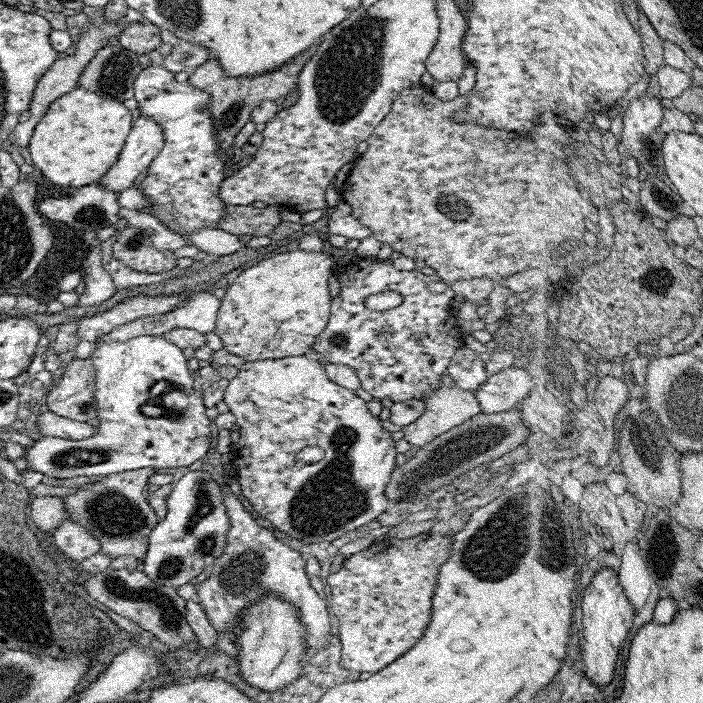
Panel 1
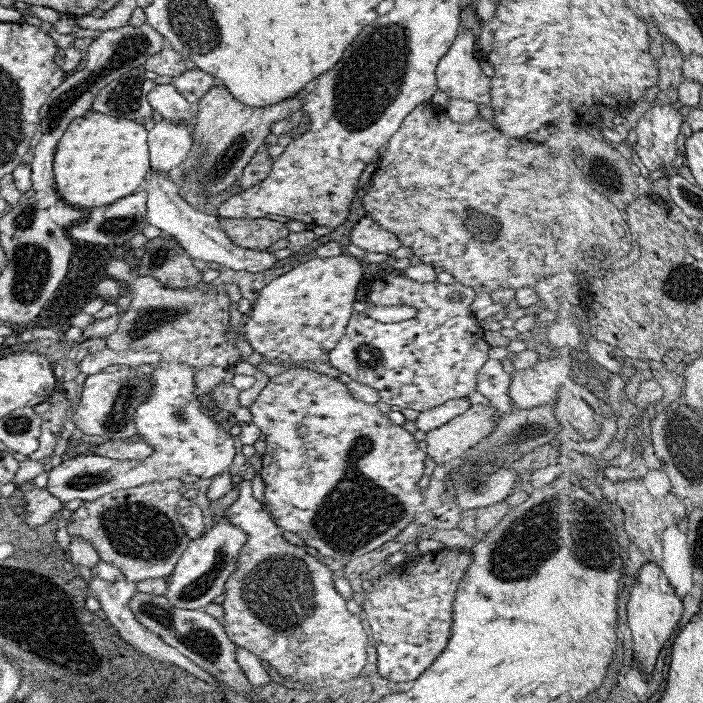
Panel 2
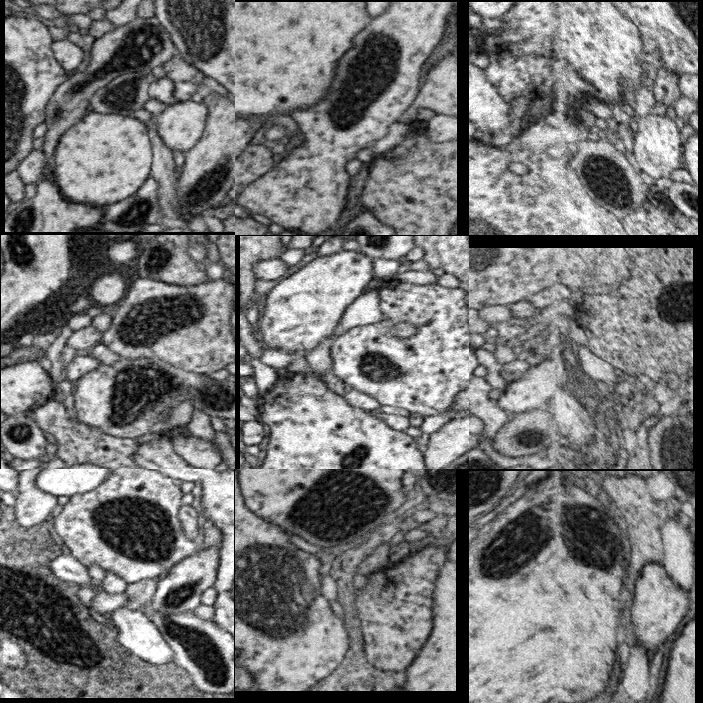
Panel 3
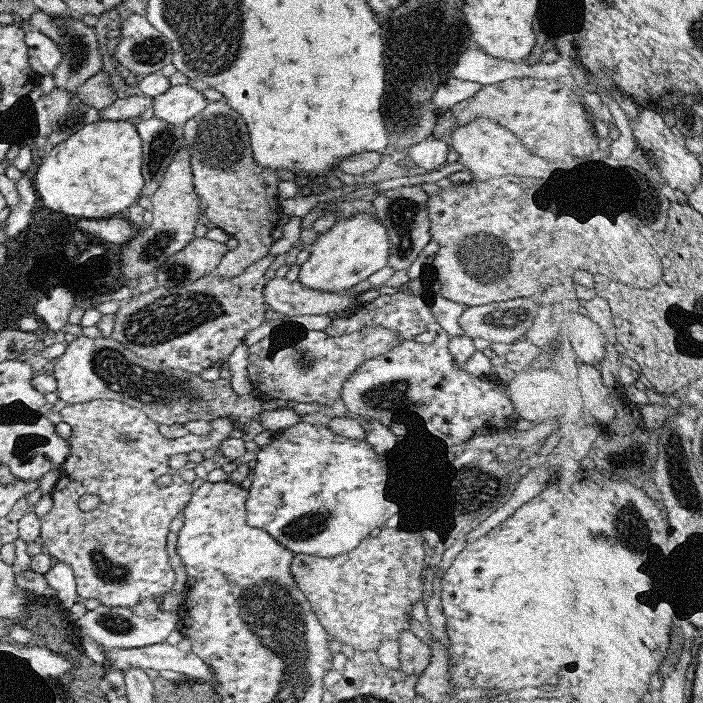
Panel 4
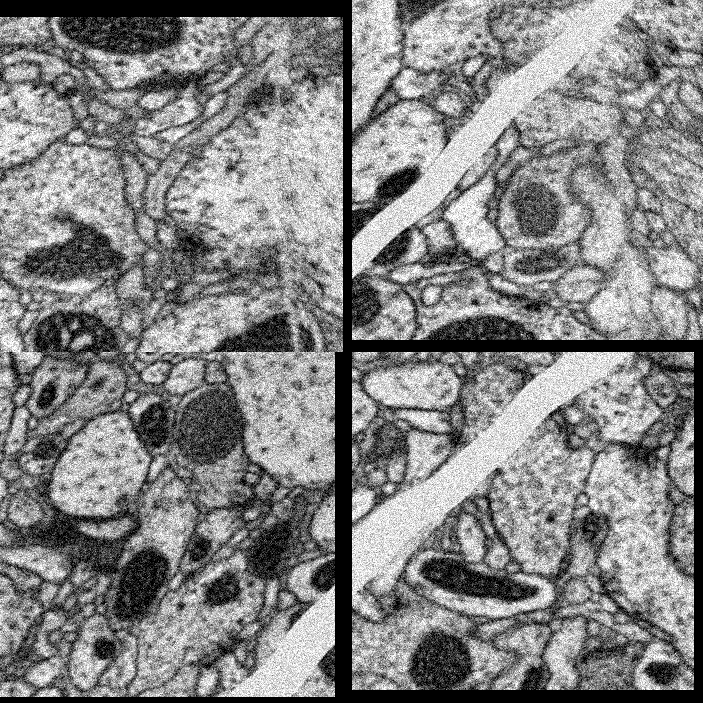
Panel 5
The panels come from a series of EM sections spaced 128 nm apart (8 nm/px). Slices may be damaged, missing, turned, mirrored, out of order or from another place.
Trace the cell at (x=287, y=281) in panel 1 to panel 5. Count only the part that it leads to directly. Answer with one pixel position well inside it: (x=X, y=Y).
(x=396, y=151)

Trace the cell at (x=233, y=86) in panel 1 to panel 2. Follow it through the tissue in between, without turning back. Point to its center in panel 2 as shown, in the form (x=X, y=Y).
(x=226, y=134)

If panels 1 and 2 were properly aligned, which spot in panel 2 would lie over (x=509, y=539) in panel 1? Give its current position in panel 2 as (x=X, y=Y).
(x=541, y=542)

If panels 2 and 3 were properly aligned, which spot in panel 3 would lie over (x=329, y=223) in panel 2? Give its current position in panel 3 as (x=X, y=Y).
(x=317, y=225)

